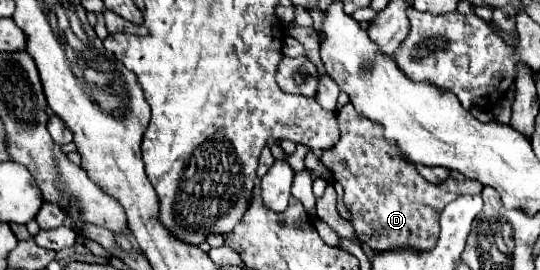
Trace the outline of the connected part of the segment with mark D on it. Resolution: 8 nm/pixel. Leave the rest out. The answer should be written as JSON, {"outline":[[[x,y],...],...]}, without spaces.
{"outline":[[[350,103],[338,111],[338,123],[342,137],[330,151],[322,153],[322,163],[344,187],[342,203],[352,215],[350,223],[358,241],[374,251],[394,247],[432,249],[438,239],[440,211],[462,193],[474,195],[482,191],[478,181],[470,181],[468,177],[462,177],[462,173],[452,171],[448,179],[438,185],[426,183],[416,167],[402,157],[398,147],[382,137],[382,127],[362,117]]]}

